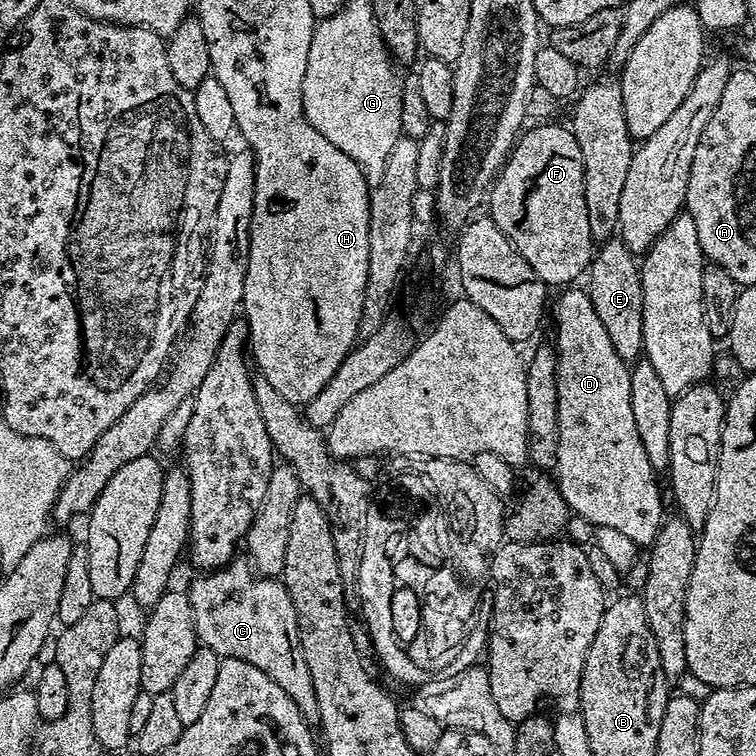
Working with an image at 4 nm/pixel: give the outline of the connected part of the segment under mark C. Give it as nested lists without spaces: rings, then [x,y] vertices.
[[[244,558],[233,559],[231,564],[225,564],[223,568],[197,576],[200,577],[186,588],[194,614],[197,641],[222,658],[238,658],[242,662],[250,662],[250,666],[258,666],[266,678],[274,678],[274,682],[278,682],[278,686],[282,686],[282,690],[294,698],[294,706],[298,706],[305,720],[319,721],[314,678],[310,678],[310,666],[306,666],[306,658],[302,654],[298,614],[294,614],[294,602],[290,602],[290,594],[284,583],[276,578],[257,576],[251,563]]]

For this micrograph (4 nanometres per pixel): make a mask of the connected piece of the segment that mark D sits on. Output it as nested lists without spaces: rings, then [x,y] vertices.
[[[572,286],[556,300],[556,340],[558,353],[558,422],[560,423],[560,463],[558,483],[562,498],[575,515],[600,527],[610,527],[626,534],[639,546],[651,546],[665,519],[664,500],[660,497],[658,474],[646,458],[638,426],[634,426],[634,410],[630,406],[629,365],[618,358],[617,351],[606,335],[587,291]]]

